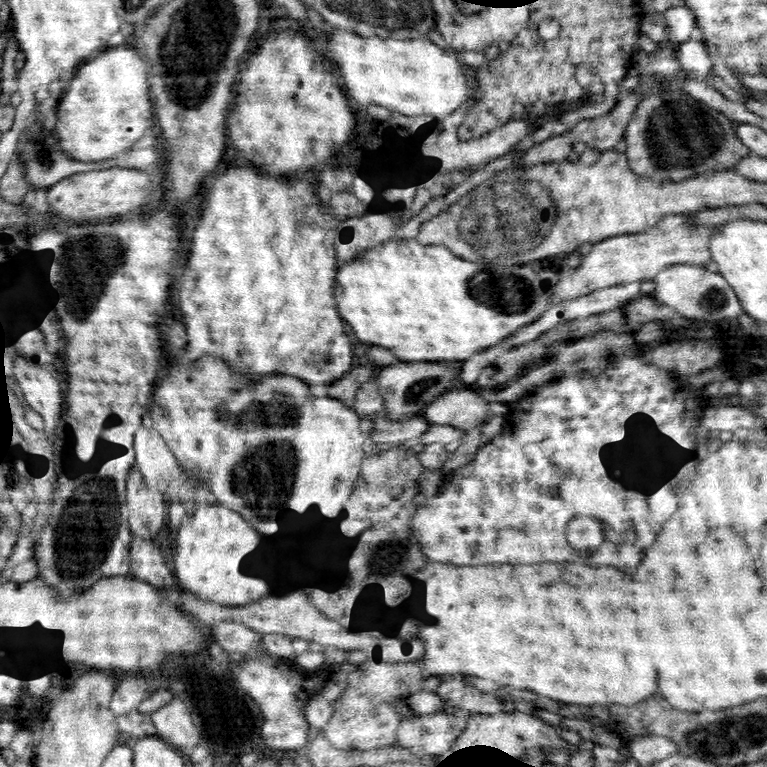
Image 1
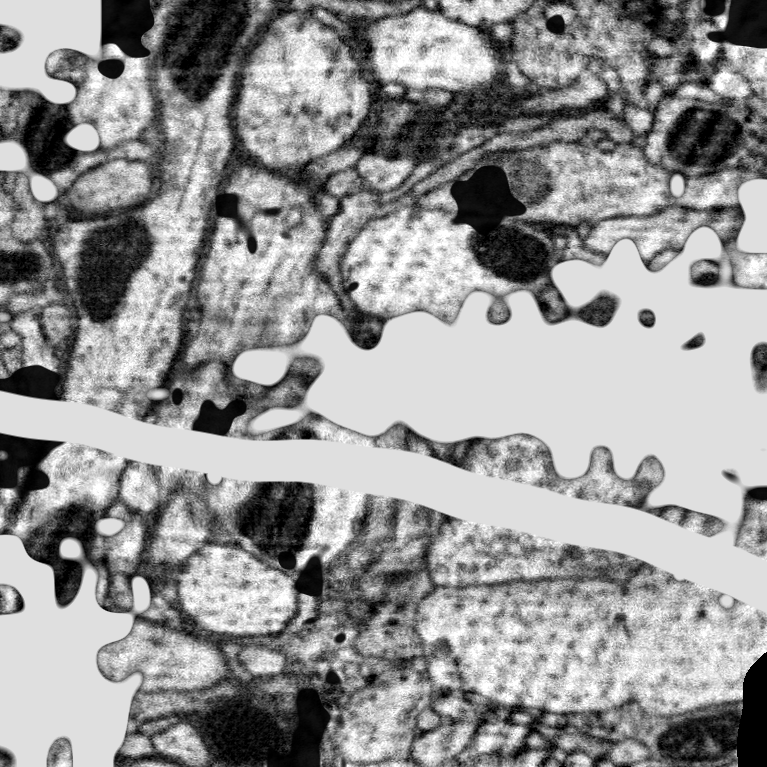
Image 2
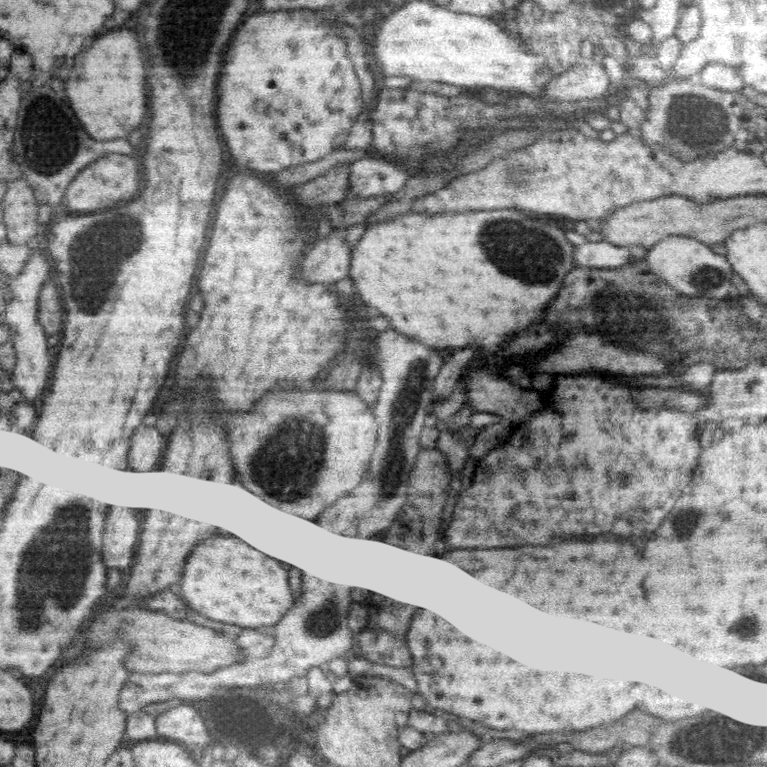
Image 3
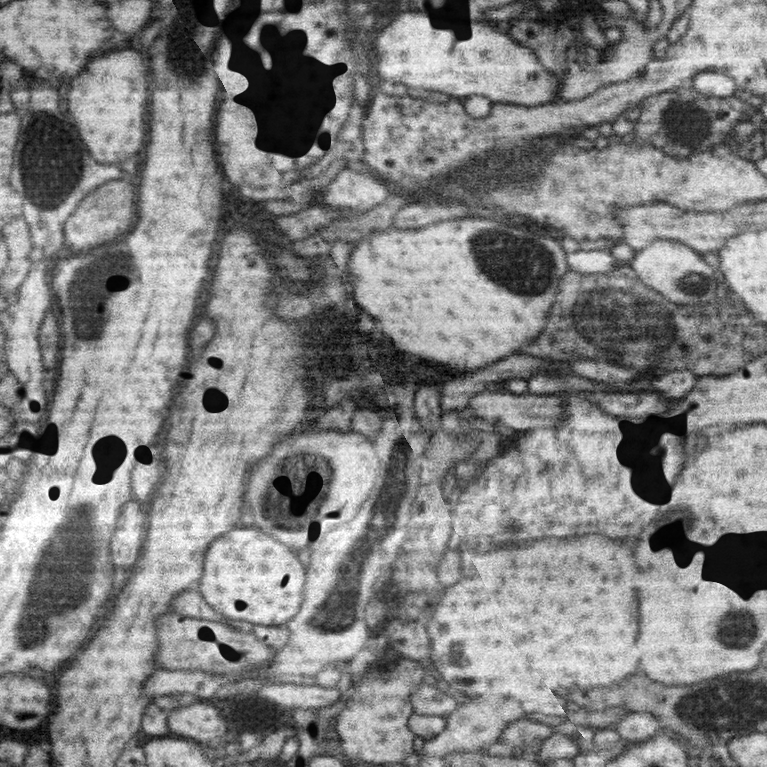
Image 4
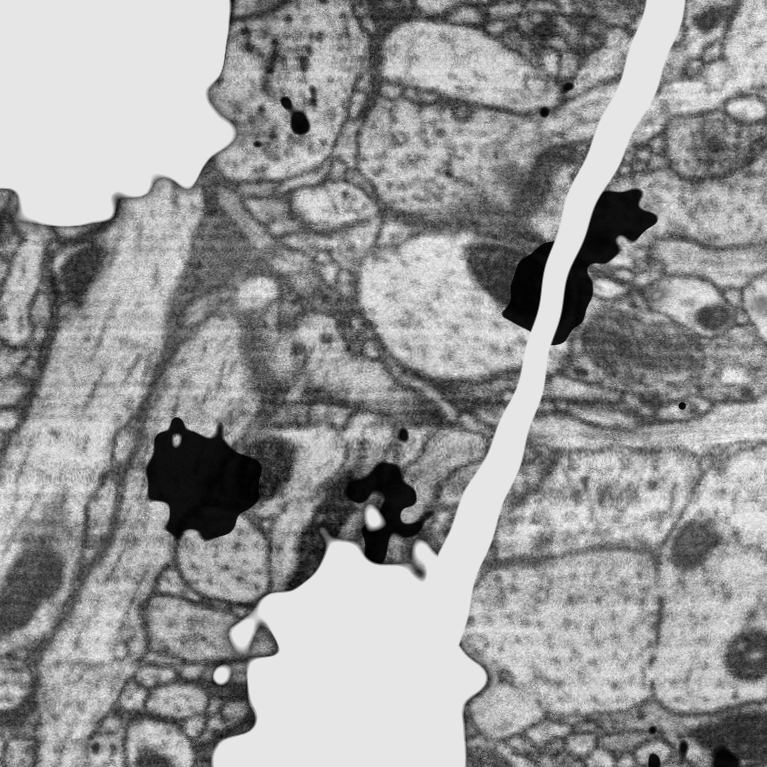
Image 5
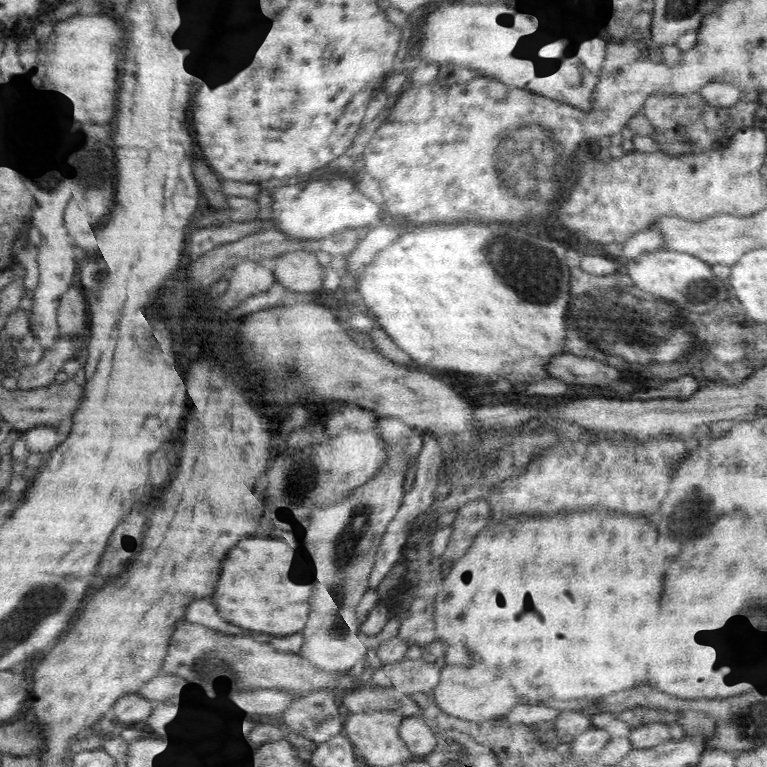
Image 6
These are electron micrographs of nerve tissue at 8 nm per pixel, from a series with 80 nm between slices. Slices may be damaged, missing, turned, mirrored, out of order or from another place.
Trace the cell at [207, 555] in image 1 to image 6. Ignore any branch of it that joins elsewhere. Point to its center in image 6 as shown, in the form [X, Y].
[266, 590]

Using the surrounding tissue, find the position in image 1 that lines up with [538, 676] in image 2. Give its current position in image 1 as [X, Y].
[555, 664]

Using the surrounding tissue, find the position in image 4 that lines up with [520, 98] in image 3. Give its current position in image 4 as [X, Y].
[506, 109]

